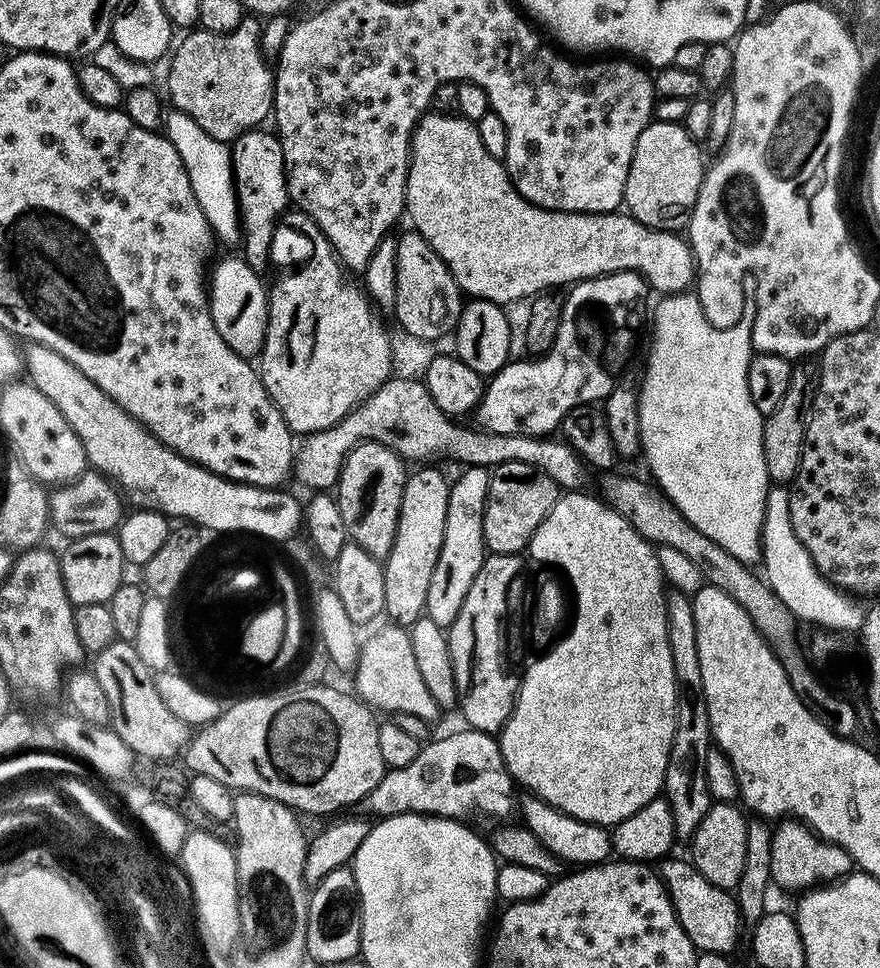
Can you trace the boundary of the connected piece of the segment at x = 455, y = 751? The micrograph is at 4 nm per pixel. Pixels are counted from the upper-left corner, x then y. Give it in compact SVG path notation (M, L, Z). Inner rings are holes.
M465 727L464 732L452 732L449 736L440 736L429 739L423 745L414 758L406 766L389 768L384 773L382 782L366 794L362 802L365 813L373 817L383 818L386 816L405 816L411 812L425 816L443 816L445 820L458 820L461 822L471 821L471 816L493 816L496 822L504 822L509 819L512 812L512 788L514 781L508 773L506 762L502 758L500 741L493 733L479 732L470 727Z

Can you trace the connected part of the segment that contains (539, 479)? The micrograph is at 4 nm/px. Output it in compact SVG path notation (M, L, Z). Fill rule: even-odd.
M502 462L488 474L486 510L482 518L484 546L489 553L520 554L525 551L538 526L550 514L554 502L562 495L560 485L542 470L526 462Z

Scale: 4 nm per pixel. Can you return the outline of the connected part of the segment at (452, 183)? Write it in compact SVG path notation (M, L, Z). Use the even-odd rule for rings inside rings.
M429 110L425 112L419 124L412 132L412 153L408 159L408 177L406 178L406 194L404 195L404 207L407 219L412 219L411 227L434 246L438 258L446 262L450 274L458 282L461 293L465 297L477 300L489 300L501 306L509 306L515 300L527 301L533 296L547 293L549 289L556 290L559 284L571 286L580 283L581 280L589 280L595 276L605 276L611 272L634 271L644 277L646 284L653 293L675 294L678 292L689 291L693 287L694 281L698 276L696 267L696 257L692 255L692 245L688 243L683 235L674 232L663 232L654 230L642 222L638 222L634 217L628 215L627 211L617 210L615 212L551 212L545 208L539 208L536 204L531 204L529 200L524 200L518 194L518 190L512 184L508 172L503 163L494 154L486 151L486 146L482 146L482 138L478 138L478 130L475 123L464 119L459 114L449 114L447 112L437 112Z

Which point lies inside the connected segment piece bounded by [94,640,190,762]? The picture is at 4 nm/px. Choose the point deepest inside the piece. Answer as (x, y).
(138, 715)

